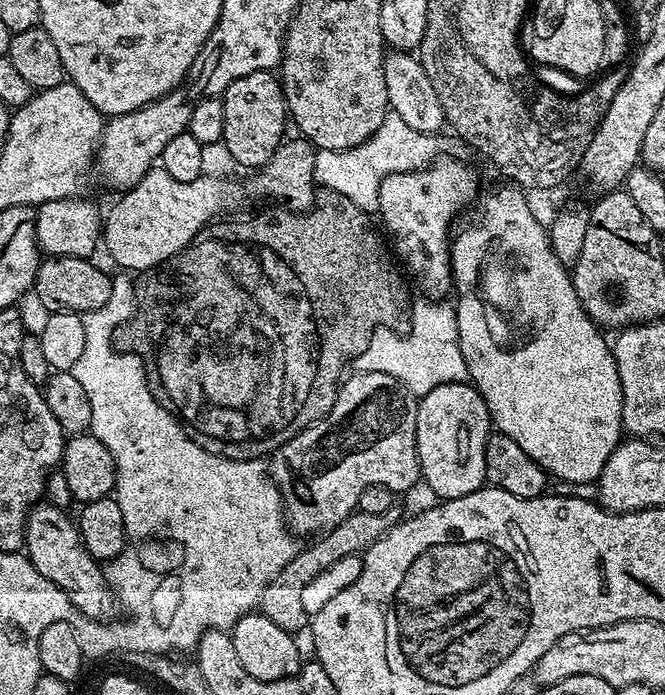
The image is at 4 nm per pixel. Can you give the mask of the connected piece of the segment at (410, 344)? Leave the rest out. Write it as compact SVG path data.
M420 298L411 309L410 320L411 316L412 333L409 336L399 336L399 331L386 327L377 330L370 338L366 350L357 354L355 371L390 374L406 385L417 398L434 390L434 386L467 381L466 358L462 358L462 350L458 346L455 307L448 302Z

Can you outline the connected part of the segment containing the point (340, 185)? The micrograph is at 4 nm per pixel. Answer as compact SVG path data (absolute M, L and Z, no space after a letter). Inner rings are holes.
M389 111L388 116L378 126L378 130L370 137L365 144L359 144L353 148L347 148L339 152L338 150L319 150L314 158L313 181L320 188L329 188L354 202L359 208L365 210L376 210L380 206L380 183L392 172L414 172L417 168L427 168L433 160L441 154L449 151L448 144L436 134L425 134L414 130L414 126L406 126L406 122L396 120L396 112Z

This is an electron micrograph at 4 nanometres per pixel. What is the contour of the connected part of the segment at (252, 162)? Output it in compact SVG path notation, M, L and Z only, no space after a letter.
M255 72L246 74L246 78L238 78L230 82L230 86L223 94L224 109L226 110L226 126L224 127L224 138L222 148L232 155L236 164L244 168L263 169L274 158L274 154L285 143L284 123L289 123L288 103L284 101L284 88L280 85L279 79L272 72Z

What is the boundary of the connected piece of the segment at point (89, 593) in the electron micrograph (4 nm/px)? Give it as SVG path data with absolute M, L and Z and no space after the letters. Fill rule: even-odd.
M47 502L36 505L28 514L28 527L24 530L24 547L29 562L42 574L50 578L70 598L73 608L80 609L86 619L93 622L103 621L114 608L114 597L104 577L104 568L92 557L90 550L82 542L82 534L77 521L68 517L63 508Z

